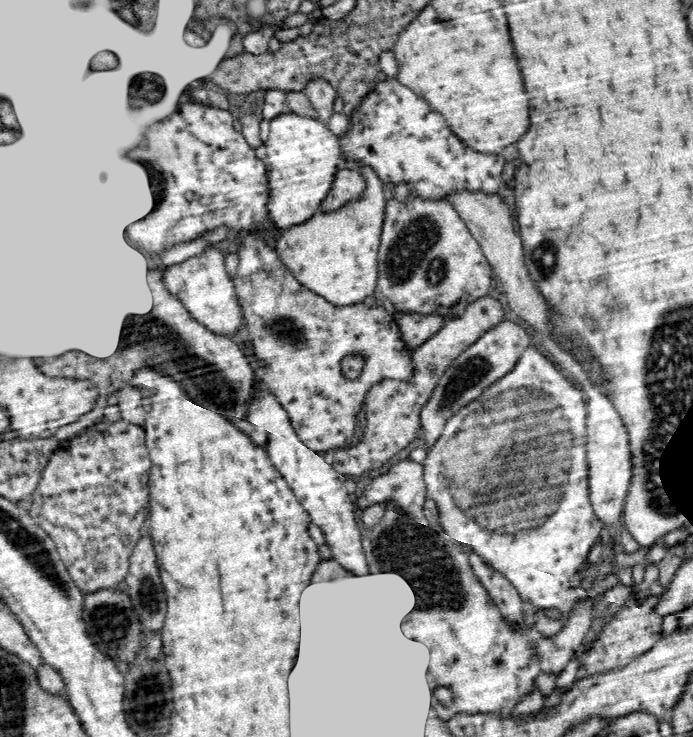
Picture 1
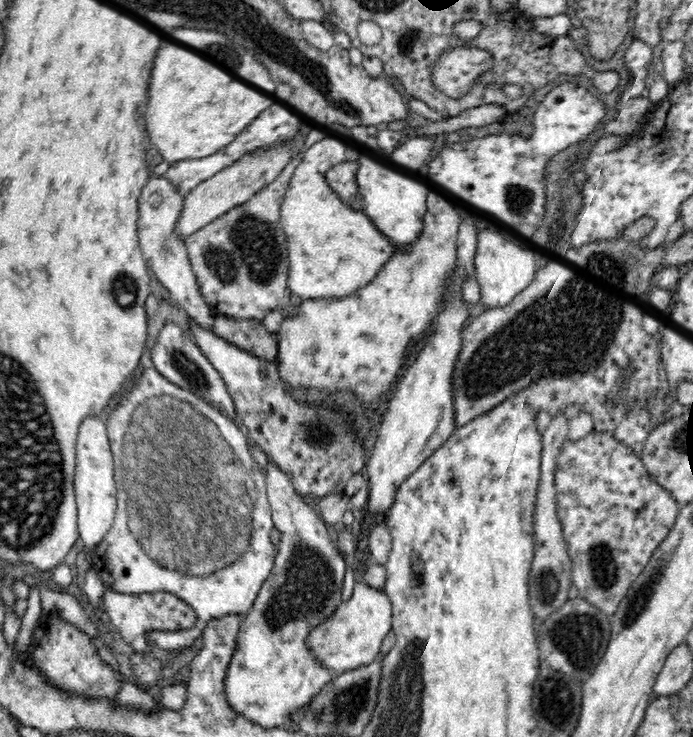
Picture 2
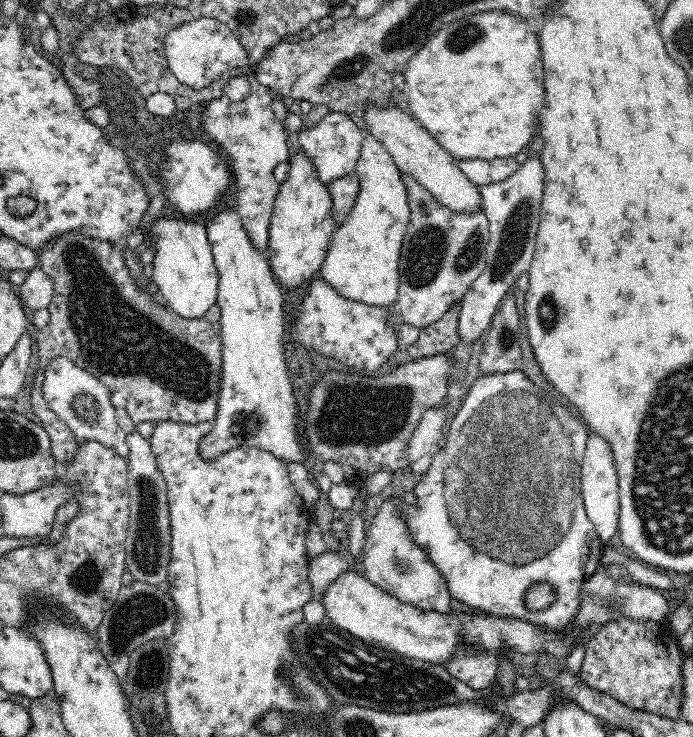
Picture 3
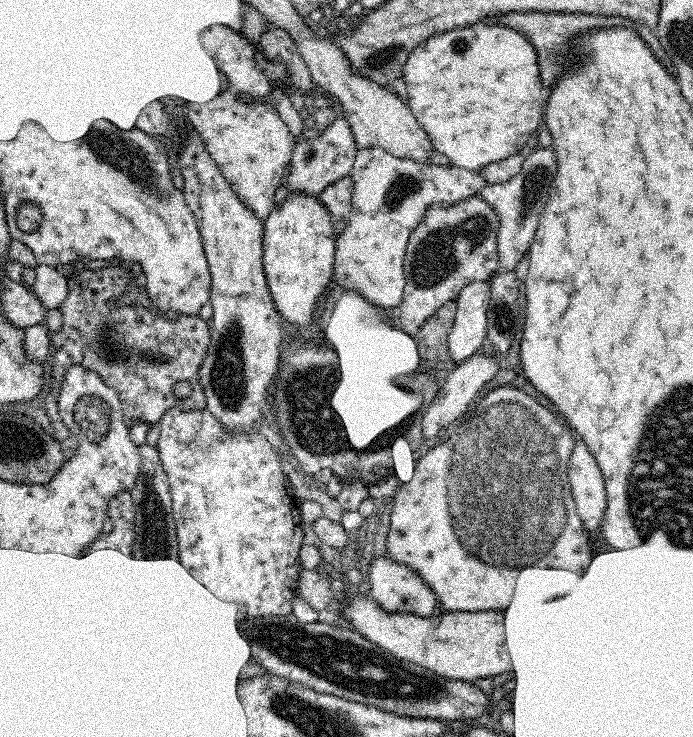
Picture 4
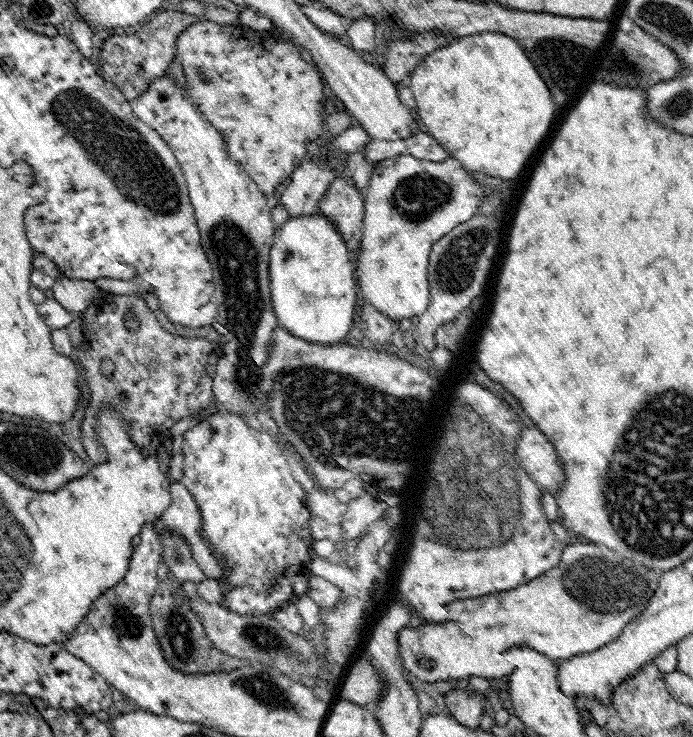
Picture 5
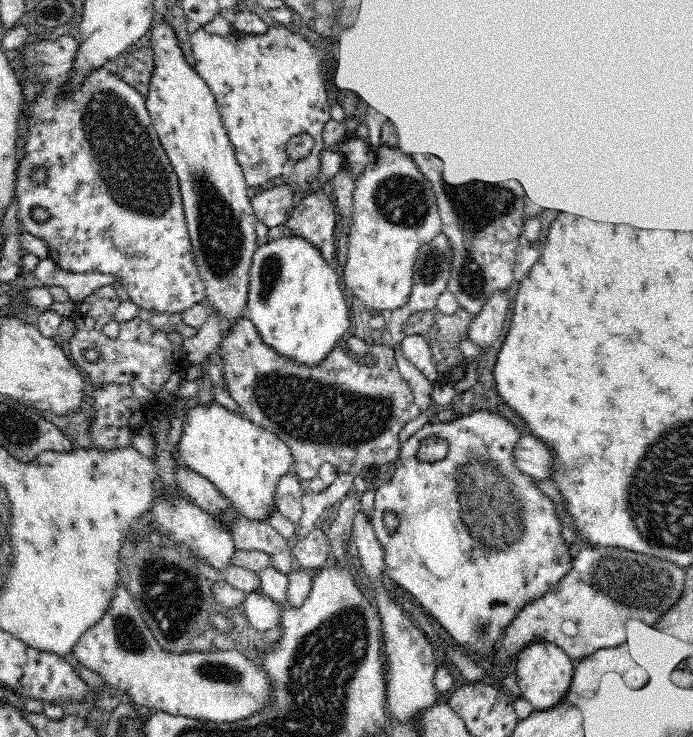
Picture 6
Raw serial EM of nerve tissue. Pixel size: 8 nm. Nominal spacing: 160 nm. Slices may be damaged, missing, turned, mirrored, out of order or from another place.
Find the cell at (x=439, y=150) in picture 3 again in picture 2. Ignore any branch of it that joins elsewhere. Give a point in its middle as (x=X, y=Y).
(x=232, y=186)

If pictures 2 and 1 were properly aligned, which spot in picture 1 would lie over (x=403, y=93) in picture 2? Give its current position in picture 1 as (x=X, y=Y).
(x=248, y=63)

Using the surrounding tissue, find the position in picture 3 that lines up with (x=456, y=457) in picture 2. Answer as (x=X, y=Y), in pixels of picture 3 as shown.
(x=230, y=460)

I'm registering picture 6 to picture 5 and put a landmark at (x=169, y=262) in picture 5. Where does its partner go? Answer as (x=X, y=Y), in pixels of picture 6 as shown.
(x=162, y=268)

